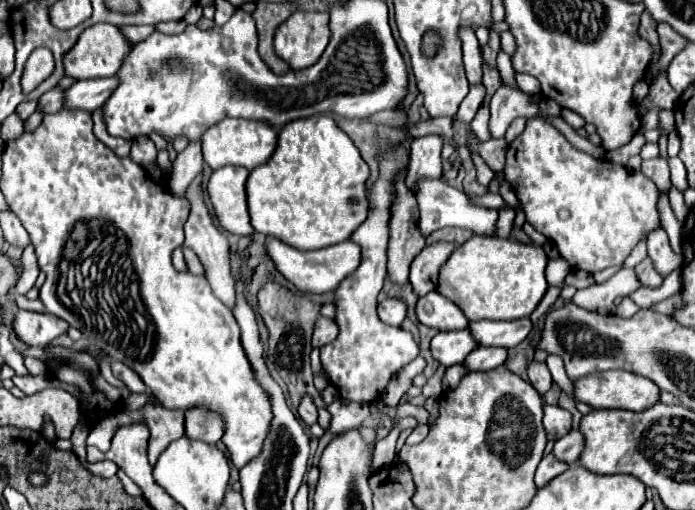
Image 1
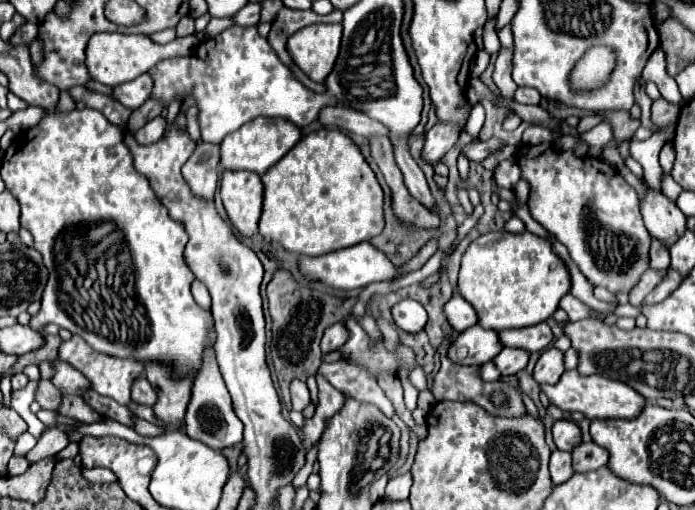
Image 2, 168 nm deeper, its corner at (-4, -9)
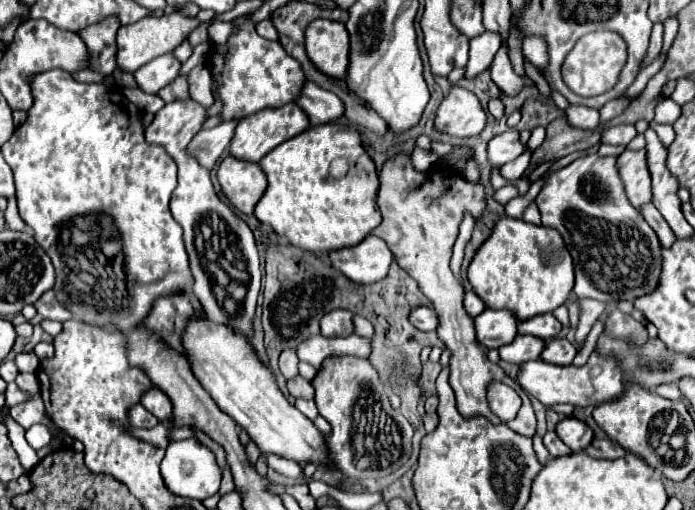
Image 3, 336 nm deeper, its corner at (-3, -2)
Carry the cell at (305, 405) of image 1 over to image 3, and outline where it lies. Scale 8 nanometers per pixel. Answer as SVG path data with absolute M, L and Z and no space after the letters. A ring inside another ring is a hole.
M287 349L287 353L281 353L281 357L279 357L279 369L281 369L281 373L283 373L283 377L287 381L289 379L295 379L299 375L297 363L299 363L299 359L297 359L297 353L295 351Z

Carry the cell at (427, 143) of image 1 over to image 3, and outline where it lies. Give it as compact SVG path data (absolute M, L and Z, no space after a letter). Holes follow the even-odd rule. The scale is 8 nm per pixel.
M451 87L449 95L439 105L435 129L453 137L471 137L485 127L485 111L477 95L463 87Z

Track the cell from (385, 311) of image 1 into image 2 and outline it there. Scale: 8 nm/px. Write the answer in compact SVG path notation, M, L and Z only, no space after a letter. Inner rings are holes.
M402 300L392 308L392 316L398 328L402 328L404 332L420 332L426 326L428 314L424 310L422 304L418 304L416 300Z

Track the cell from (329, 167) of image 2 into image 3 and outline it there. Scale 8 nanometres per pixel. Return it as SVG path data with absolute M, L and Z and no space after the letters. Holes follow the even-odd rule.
M335 123L309 127L287 145L275 149L275 153L269 153L259 165L267 175L269 187L255 207L255 217L285 235L295 247L305 251L351 247L361 243L381 223L377 207L379 177L353 127L345 129ZM337 157L347 159L349 169L357 169L359 175L349 171L341 179L331 177L329 165Z

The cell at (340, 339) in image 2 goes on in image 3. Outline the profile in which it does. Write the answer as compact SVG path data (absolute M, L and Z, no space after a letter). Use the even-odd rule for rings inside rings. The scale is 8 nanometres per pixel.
M331 311L321 319L323 337L349 337L353 333L353 313L351 311Z

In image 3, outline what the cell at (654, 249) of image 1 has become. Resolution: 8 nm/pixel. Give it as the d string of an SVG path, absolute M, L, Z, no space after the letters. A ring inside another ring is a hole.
M625 149L617 157L617 167L619 167L619 175L621 175L621 181L625 185L631 205L635 209L641 209L647 203L653 203L651 175L647 173L645 149L641 149L641 151Z

